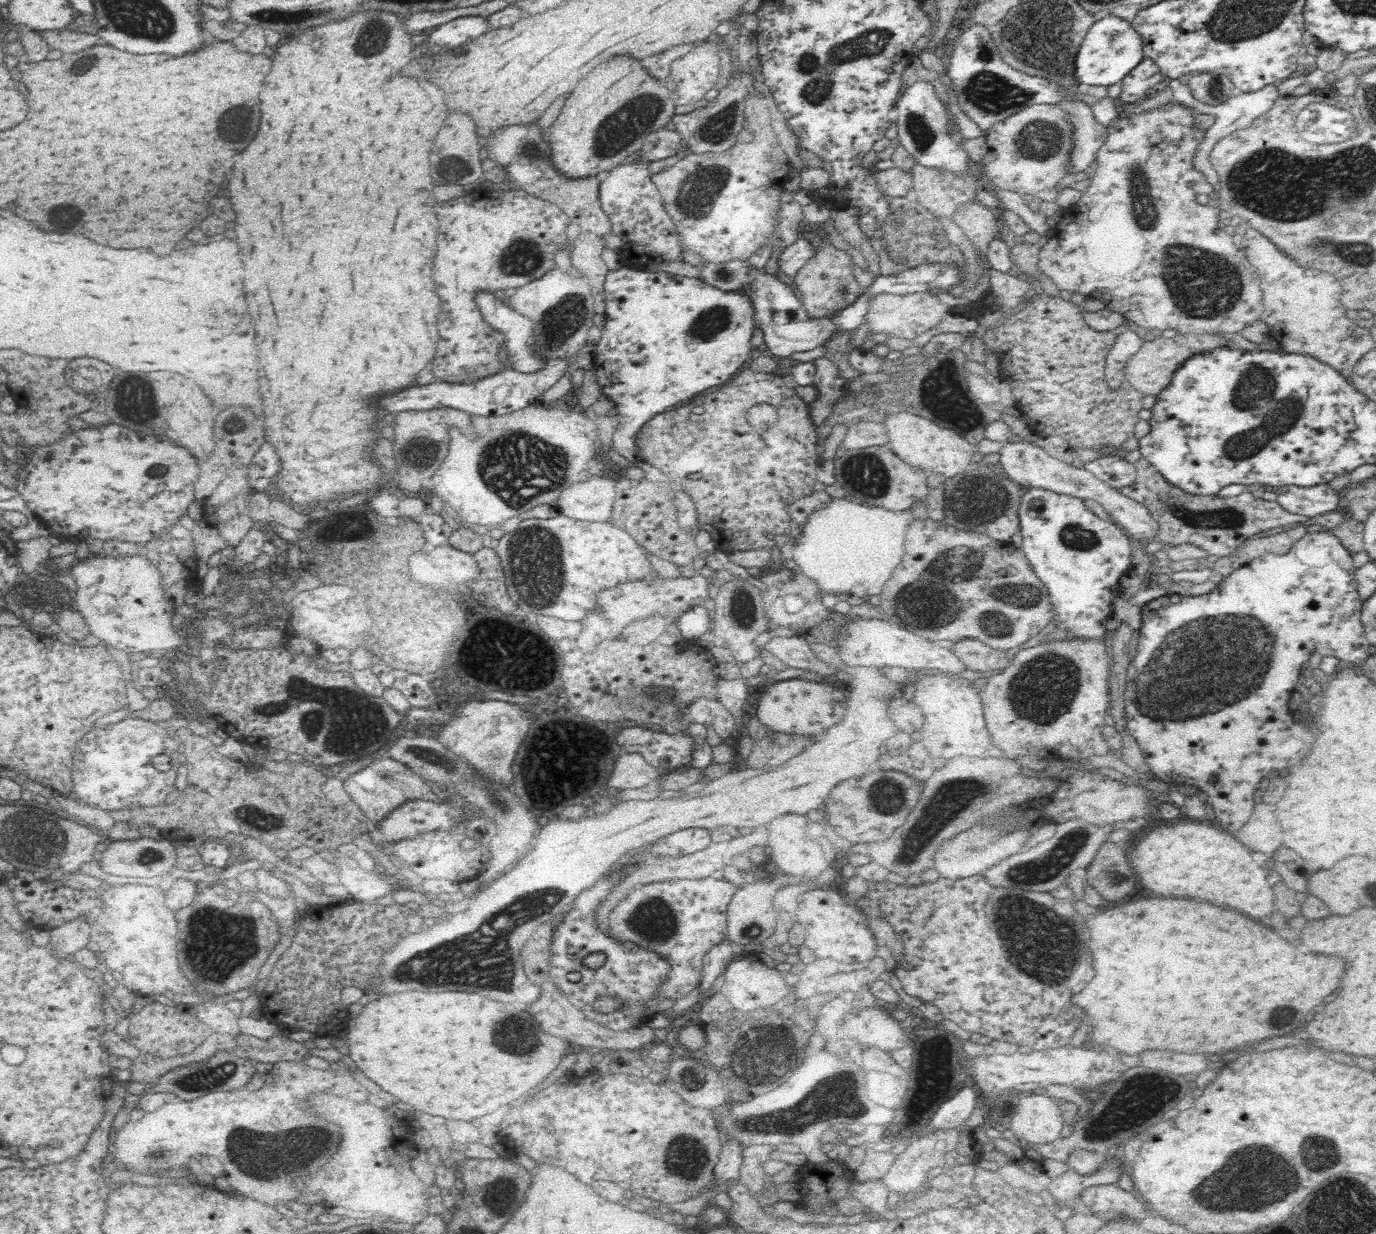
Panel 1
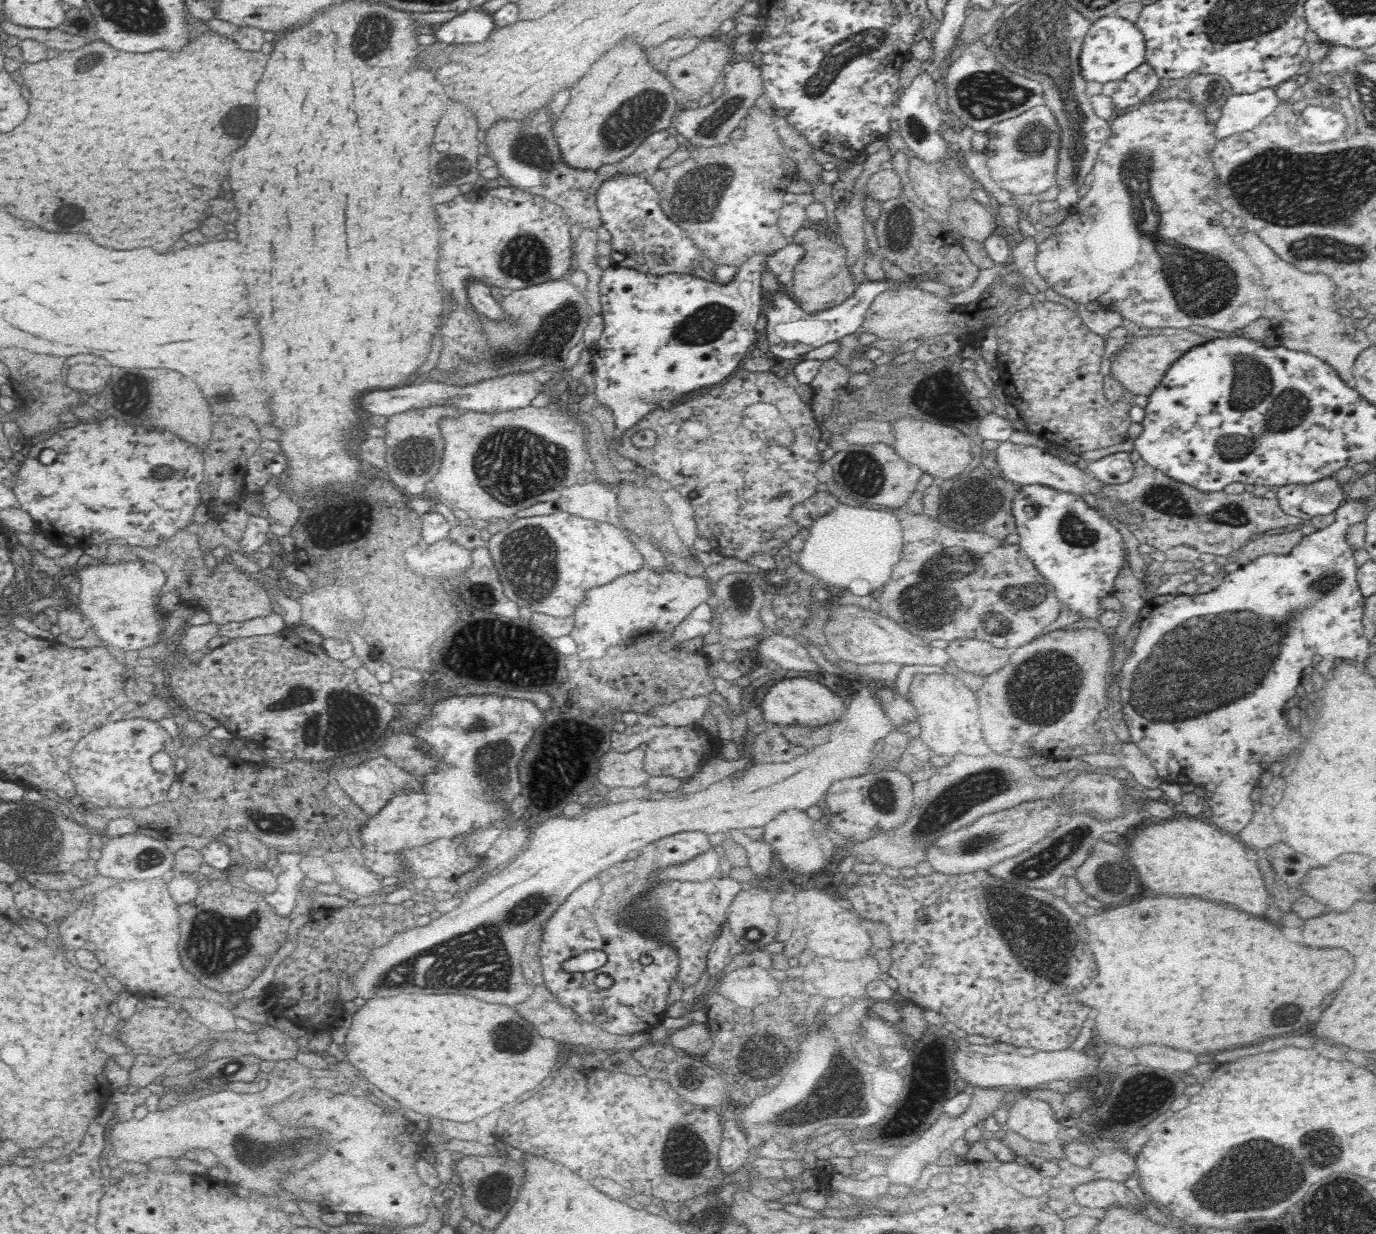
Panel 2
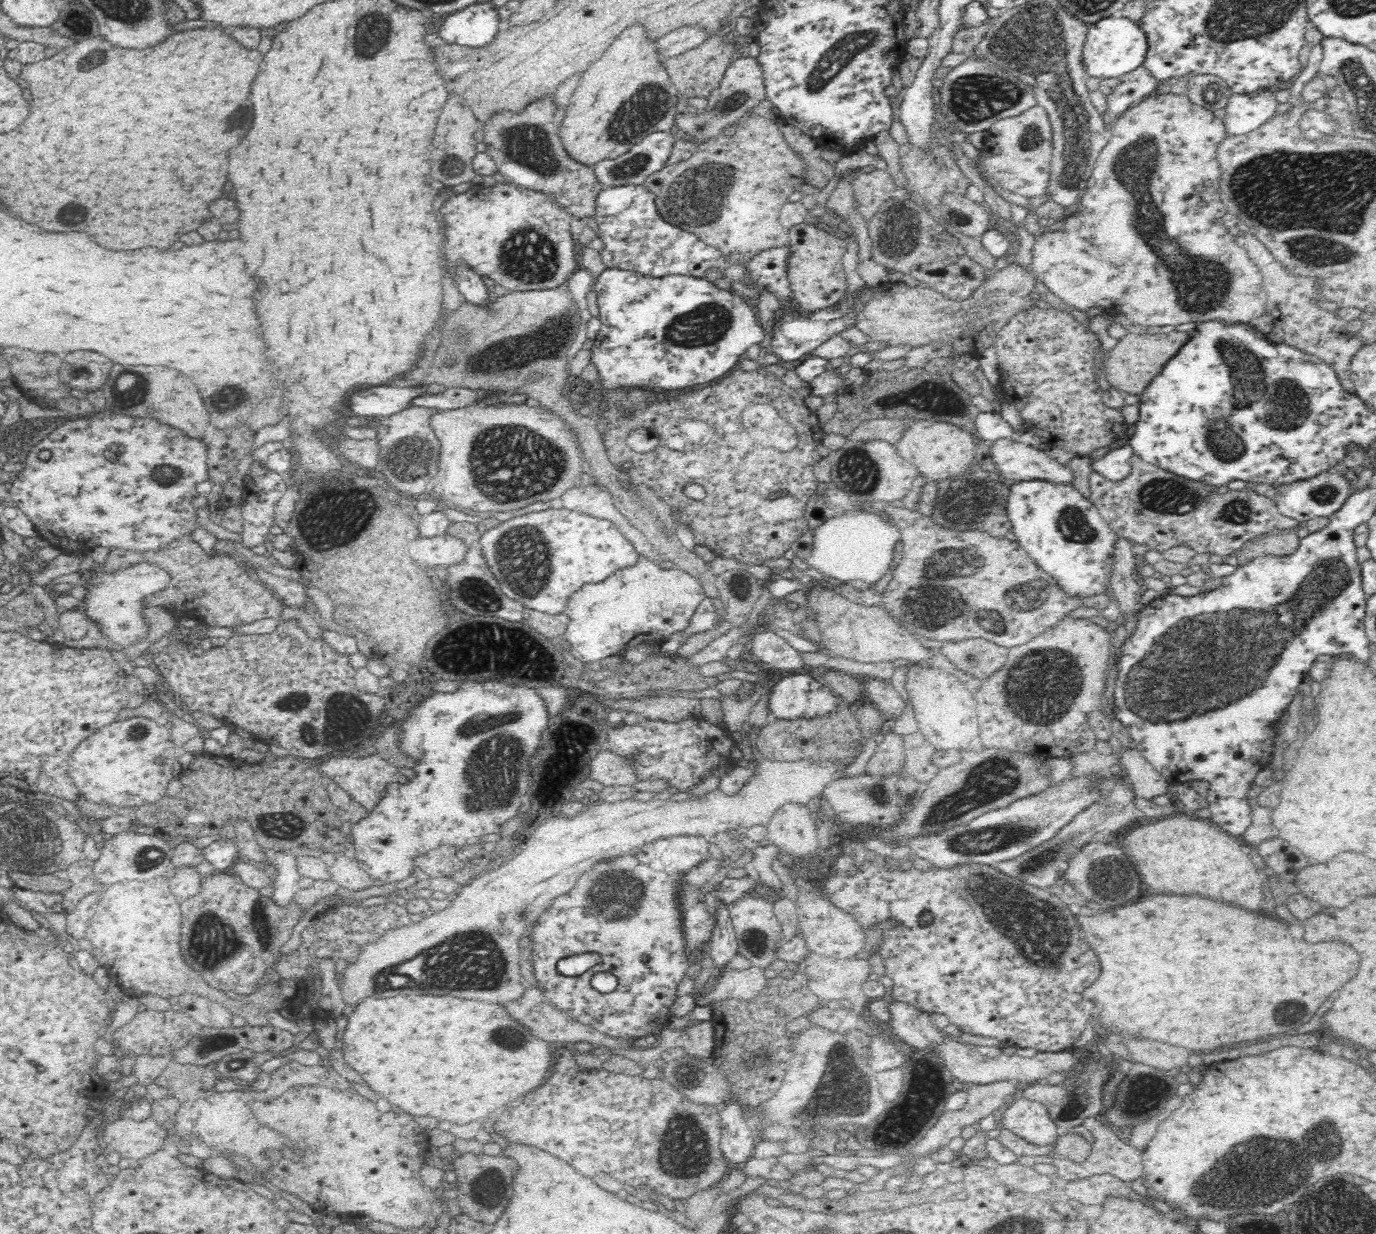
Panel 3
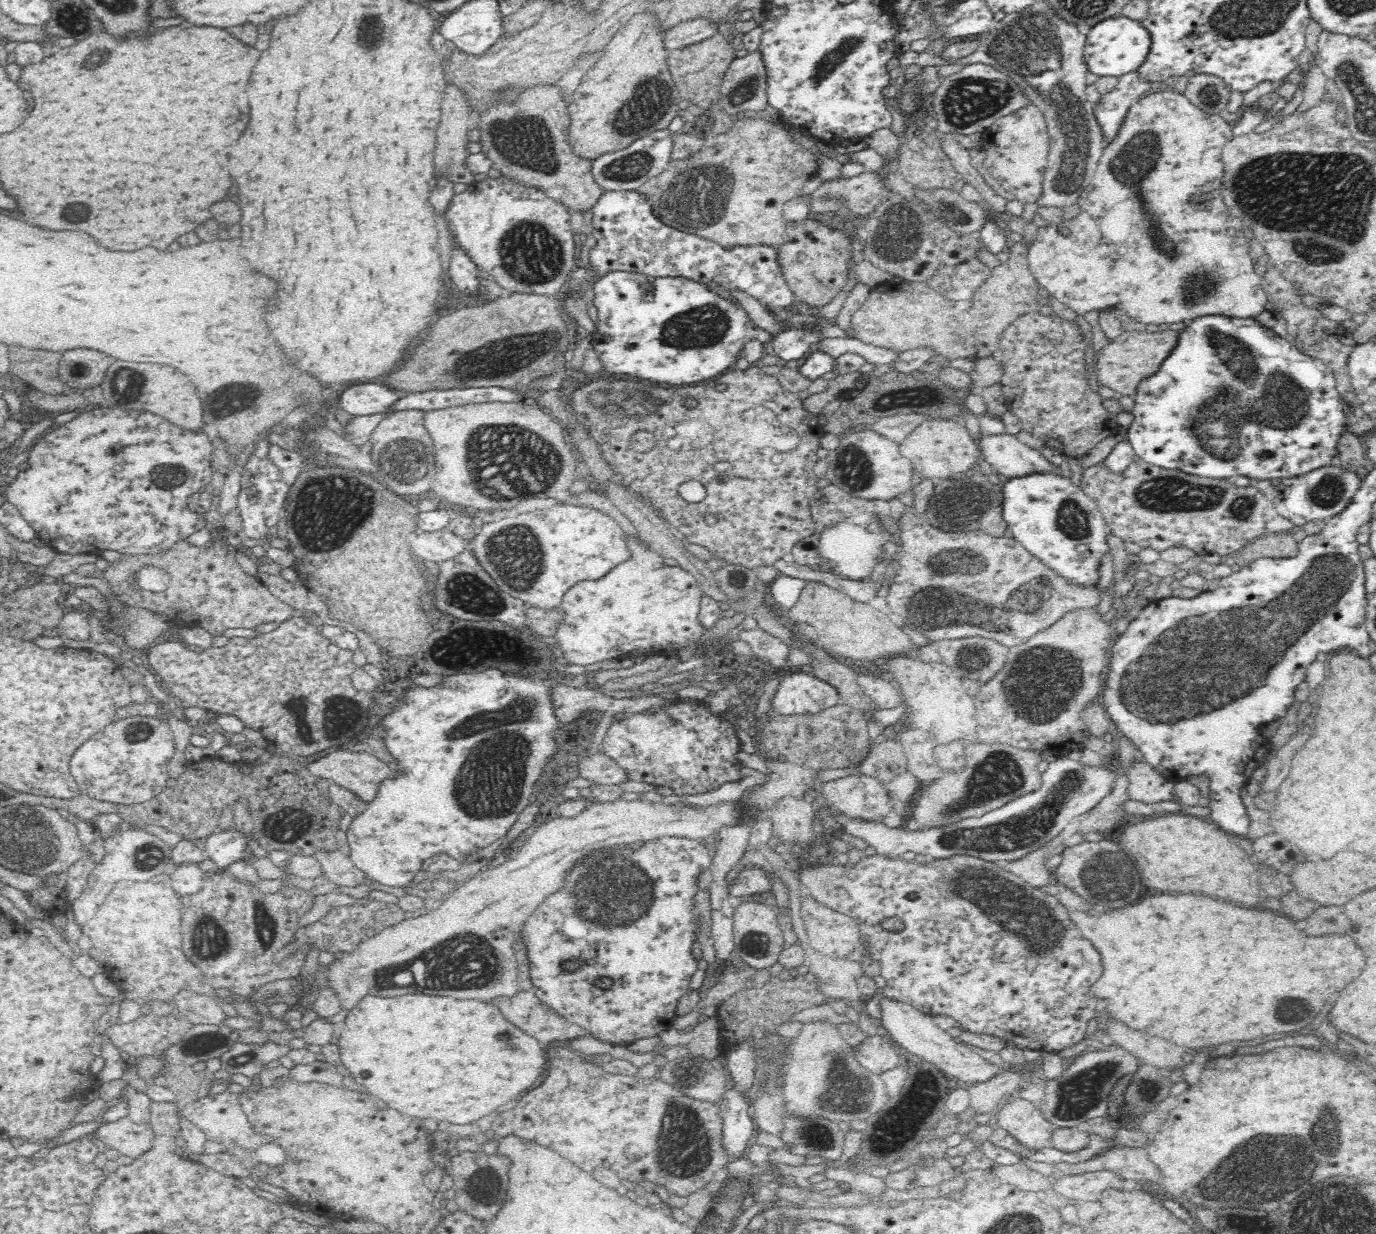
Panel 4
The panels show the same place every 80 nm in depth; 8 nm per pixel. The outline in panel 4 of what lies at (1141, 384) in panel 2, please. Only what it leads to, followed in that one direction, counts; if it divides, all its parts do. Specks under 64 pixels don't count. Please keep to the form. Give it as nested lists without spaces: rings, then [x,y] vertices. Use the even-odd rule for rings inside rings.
[[[1168,329],[1166,331],[1146,332],[1125,331],[1106,344],[1094,357],[1096,363],[1098,382],[1108,386],[1120,395],[1136,395],[1136,392],[1149,377],[1152,377],[1170,356],[1180,340],[1180,331]]]

